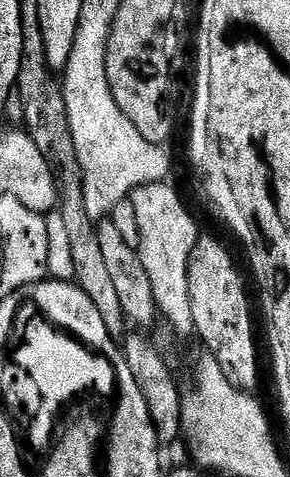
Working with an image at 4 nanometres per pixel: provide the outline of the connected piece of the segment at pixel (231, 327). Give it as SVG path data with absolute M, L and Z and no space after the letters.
M207 235L200 236L199 242L193 247L193 255L189 255L189 299L191 300L191 306L193 307L193 323L195 324L195 333L197 337L203 340L203 345L210 356L217 359L217 363L221 363L221 367L225 371L225 375L229 379L229 383L233 383L244 391L254 390L254 385L259 381L259 353L255 350L255 325L251 322L251 305L247 302L247 289L243 286L243 277L239 274L239 269L235 266L235 261L231 258L231 253L218 241L215 237L207 237Z

